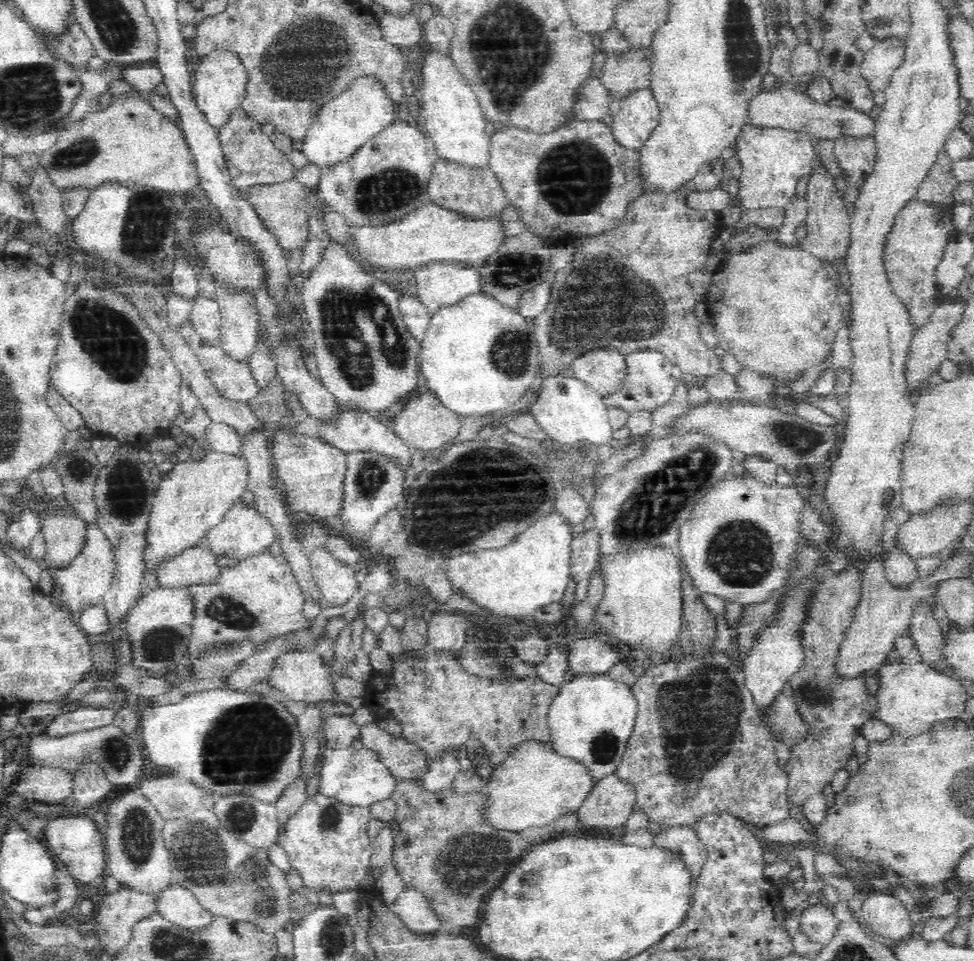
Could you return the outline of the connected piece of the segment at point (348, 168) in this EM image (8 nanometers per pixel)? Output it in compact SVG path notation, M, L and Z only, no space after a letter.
M396 120L352 154L321 166L318 188L329 210L344 217L352 229L388 226L406 218L412 206L422 208L426 204L424 194L428 194L431 170L438 157L423 128Z

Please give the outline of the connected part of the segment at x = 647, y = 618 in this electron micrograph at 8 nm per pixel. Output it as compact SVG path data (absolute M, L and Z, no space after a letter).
M660 544L640 549L620 549L600 553L596 568L588 578L578 581L576 599L585 597L594 574L600 575L604 596L596 609L595 621L600 632L624 640L638 650L660 650L664 652L679 638L682 614L680 592L680 570L674 558L678 550L670 550Z

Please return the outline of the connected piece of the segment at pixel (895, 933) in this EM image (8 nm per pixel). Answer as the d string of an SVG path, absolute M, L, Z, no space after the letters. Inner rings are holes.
M867 887L862 901L860 919L867 930L896 941L900 941L906 934L911 934L914 924L902 900L882 890Z

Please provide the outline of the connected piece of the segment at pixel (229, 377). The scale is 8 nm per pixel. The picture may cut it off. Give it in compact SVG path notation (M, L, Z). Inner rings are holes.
M204 342L196 348L200 366L222 394L230 399L247 401L260 390L248 358L237 359L220 345Z

